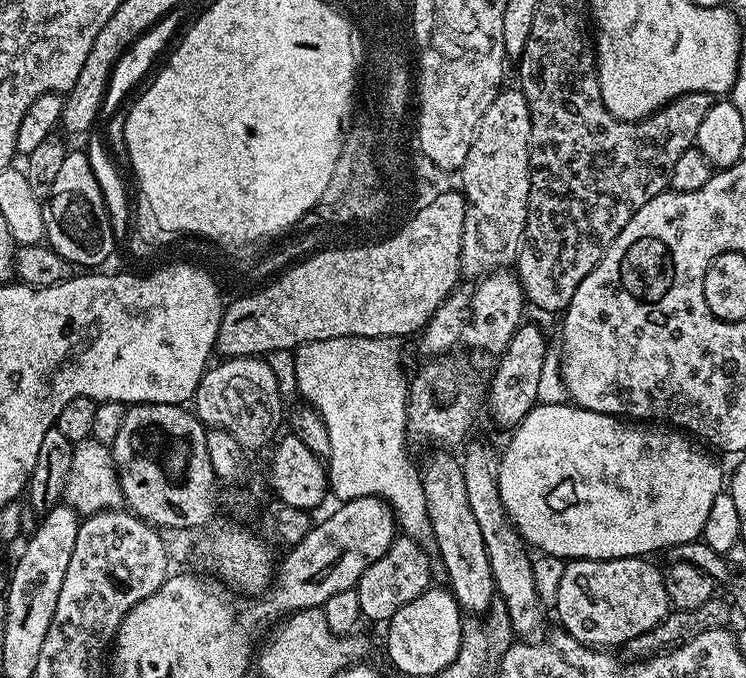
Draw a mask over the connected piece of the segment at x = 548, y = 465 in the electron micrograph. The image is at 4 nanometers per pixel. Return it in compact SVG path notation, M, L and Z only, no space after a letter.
M540 402L516 425L504 453L500 456L500 465L495 465L496 490L500 495L500 504L525 541L533 548L541 548L541 553L567 558L568 560L613 560L627 556L647 557L648 552L656 552L659 548L683 546L701 539L706 520L714 498L726 484L726 472L719 468L704 452L699 452L683 431L673 430L668 426L657 426L652 422L629 422L618 416L608 416L604 412L595 412L585 408L577 408L568 402Z

